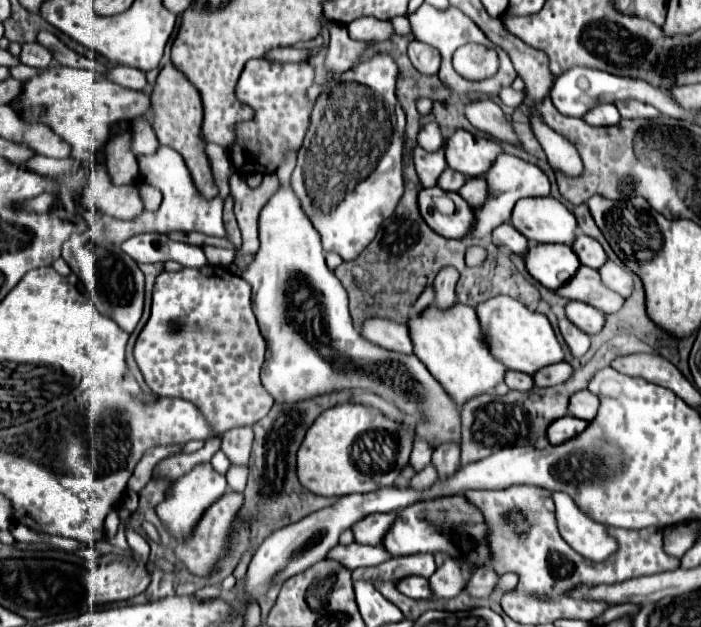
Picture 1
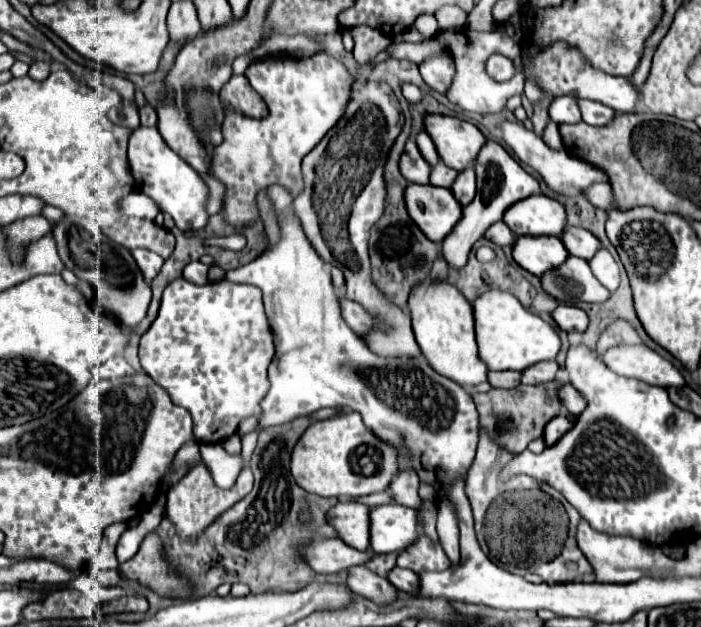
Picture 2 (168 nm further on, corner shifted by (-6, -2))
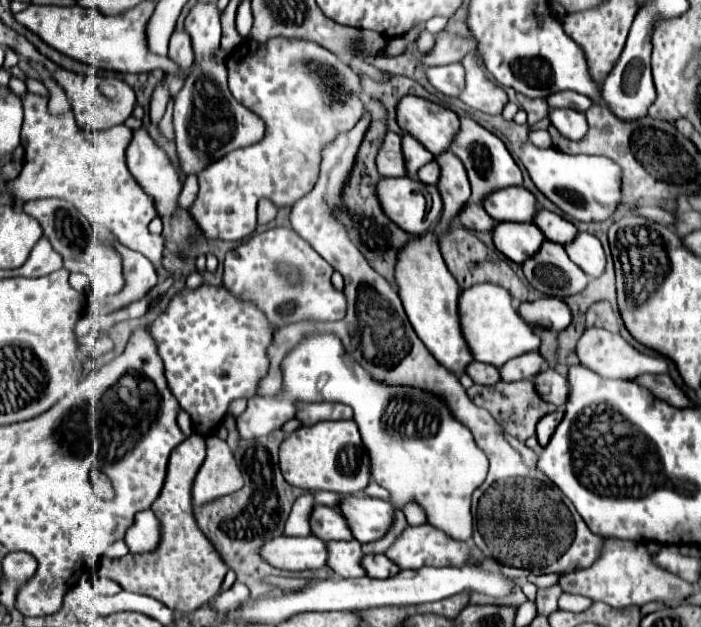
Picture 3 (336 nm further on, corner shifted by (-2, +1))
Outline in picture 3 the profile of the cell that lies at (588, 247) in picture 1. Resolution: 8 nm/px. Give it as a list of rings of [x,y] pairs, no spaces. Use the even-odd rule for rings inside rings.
[[[539,207],[539,213],[535,213],[535,225],[543,231],[543,235],[549,241],[555,241],[561,245],[565,245],[567,241],[573,241],[577,235],[577,229],[571,221],[567,221],[561,215],[551,213],[543,207]]]

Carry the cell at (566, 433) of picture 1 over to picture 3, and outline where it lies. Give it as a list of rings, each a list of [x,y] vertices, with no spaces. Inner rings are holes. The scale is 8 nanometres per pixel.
[[[555,411],[555,413],[547,413],[547,415],[539,421],[539,425],[537,425],[537,439],[539,439],[539,445],[541,445],[541,447],[545,447],[545,445],[549,443],[555,427],[561,423],[561,417],[563,417],[563,413]]]

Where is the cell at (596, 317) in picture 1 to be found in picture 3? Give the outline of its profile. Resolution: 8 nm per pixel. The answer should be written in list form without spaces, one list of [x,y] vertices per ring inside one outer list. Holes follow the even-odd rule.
[[[543,297],[537,301],[525,301],[517,307],[519,317],[527,321],[531,327],[543,327],[561,331],[571,323],[569,307],[555,297]]]

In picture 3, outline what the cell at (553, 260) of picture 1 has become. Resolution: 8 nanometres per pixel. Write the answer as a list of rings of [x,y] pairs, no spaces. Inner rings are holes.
[[[495,225],[491,231],[497,251],[515,263],[529,259],[545,241],[545,235],[535,225]]]

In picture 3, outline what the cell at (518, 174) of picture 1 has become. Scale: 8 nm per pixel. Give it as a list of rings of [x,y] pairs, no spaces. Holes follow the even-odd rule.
[[[463,115],[459,119],[461,119],[461,125],[459,125],[459,133],[455,135],[455,141],[451,141],[451,151],[461,159],[461,163],[467,169],[471,191],[473,191],[469,201],[471,203],[481,203],[487,193],[493,193],[497,189],[511,187],[511,185],[521,185],[523,183],[521,169],[517,167],[517,163],[509,155],[503,141],[497,135],[493,135],[491,131],[487,131],[485,127],[481,127],[471,117]]]

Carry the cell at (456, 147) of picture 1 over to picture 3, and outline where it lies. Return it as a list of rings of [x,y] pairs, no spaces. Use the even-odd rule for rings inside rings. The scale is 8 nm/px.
[[[417,95],[401,97],[397,103],[397,123],[433,155],[447,151],[453,135],[459,131],[459,117],[451,109]]]

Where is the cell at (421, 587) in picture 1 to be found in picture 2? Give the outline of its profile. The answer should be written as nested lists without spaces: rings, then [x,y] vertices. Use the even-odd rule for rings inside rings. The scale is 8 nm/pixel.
[[[393,568],[389,572],[389,582],[405,594],[417,594],[419,588],[419,576],[411,570],[403,570],[403,568]]]

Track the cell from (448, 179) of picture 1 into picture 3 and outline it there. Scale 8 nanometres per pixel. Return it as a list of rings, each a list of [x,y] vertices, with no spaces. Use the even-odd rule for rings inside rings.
[[[435,161],[423,165],[419,169],[419,179],[423,183],[427,183],[427,185],[437,185],[437,181],[439,181],[439,165],[435,165]]]

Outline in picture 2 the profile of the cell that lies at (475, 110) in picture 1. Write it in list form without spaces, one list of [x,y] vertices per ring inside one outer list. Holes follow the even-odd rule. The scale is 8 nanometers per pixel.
[[[509,120],[501,122],[501,134],[503,134],[505,144],[515,152],[515,156],[527,166],[531,166],[533,170],[537,170],[547,182],[547,186],[553,188],[555,192],[561,192],[561,194],[563,192],[583,192],[583,188],[587,188],[593,182],[607,182],[607,176],[599,168],[587,164],[585,160],[569,156],[565,150],[547,148],[547,144],[543,144],[543,140],[535,132],[527,130],[519,122],[509,122]]]

